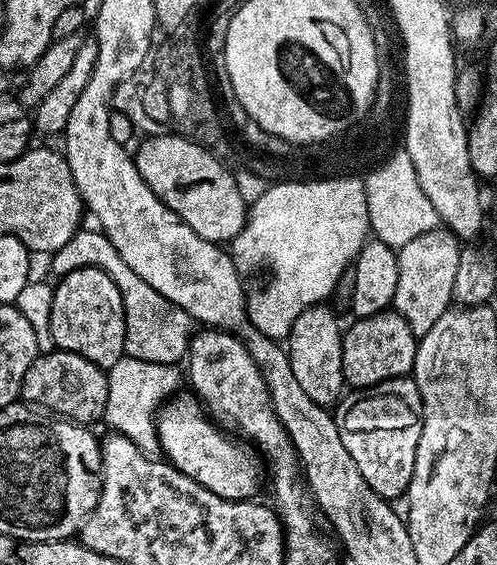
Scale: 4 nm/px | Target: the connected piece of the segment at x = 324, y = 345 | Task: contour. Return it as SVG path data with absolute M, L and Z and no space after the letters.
M325 304L310 305L296 317L286 338L286 350L299 386L317 405L333 406L346 387L343 379L342 327Z

